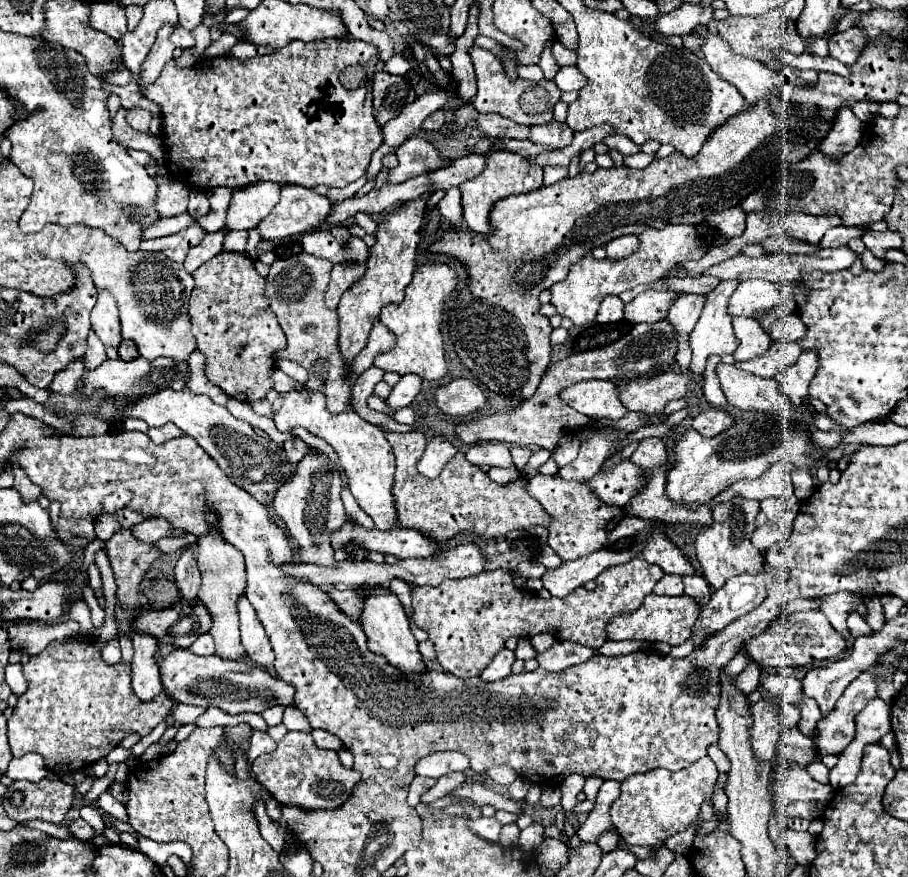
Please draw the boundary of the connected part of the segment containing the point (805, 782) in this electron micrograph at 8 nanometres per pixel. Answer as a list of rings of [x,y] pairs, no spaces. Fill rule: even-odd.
[[[777,759],[773,771],[773,807],[777,819],[787,817],[787,807],[793,801],[831,801],[835,793],[831,785],[817,783],[803,767],[789,759]]]

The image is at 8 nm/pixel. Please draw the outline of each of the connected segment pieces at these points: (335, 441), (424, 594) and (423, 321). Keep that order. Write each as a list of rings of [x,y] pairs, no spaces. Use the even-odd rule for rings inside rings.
[[[291,391],[285,393],[285,405],[277,411],[275,423],[279,431],[291,431],[293,427],[305,427],[309,433],[325,439],[335,453],[339,455],[343,469],[349,477],[349,489],[357,501],[357,505],[375,521],[379,531],[397,529],[397,507],[393,497],[393,475],[395,475],[395,455],[385,439],[383,431],[365,419],[361,419],[355,411],[347,409],[339,415],[331,415],[325,407],[325,397],[321,393]]]
[[[633,557],[623,565],[605,569],[597,577],[595,591],[579,587],[565,599],[541,599],[533,591],[525,589],[523,593],[517,589],[511,573],[505,569],[483,571],[467,579],[443,581],[443,585],[437,587],[411,587],[413,621],[419,629],[427,631],[443,671],[469,679],[479,675],[493,661],[509,637],[529,639],[537,633],[551,633],[559,641],[573,641],[593,649],[601,647],[607,641],[607,621],[615,613],[639,609],[663,575],[663,569],[657,565],[647,563],[643,557]]]
[[[423,265],[415,271],[411,285],[405,289],[403,305],[383,307],[379,321],[395,335],[397,343],[393,349],[383,351],[375,357],[375,365],[383,371],[397,371],[399,375],[415,373],[423,381],[439,381],[447,375],[447,363],[443,357],[441,339],[441,311],[445,297],[455,291],[457,275],[447,265]]]

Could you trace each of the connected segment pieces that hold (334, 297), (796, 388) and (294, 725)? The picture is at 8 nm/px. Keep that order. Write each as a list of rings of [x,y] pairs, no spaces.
[[[337,263],[331,271],[331,281],[327,285],[325,291],[325,303],[329,309],[337,309],[337,303],[341,299],[341,295],[365,273],[365,265],[363,263]]]
[[[803,351],[795,365],[791,365],[775,375],[781,391],[789,397],[793,408],[802,405],[803,399],[807,397],[807,387],[809,387],[809,381],[813,379],[815,371],[817,371],[817,353]]]
[[[289,707],[289,709],[285,709],[283,725],[285,725],[289,731],[303,731],[303,733],[311,733],[311,725],[309,725],[307,717],[305,717],[297,707]]]

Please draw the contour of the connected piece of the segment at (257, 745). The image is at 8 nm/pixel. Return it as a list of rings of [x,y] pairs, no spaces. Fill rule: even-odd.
[[[253,729],[252,732],[253,735],[248,750],[248,770],[251,776],[258,781],[256,775],[252,771],[252,763],[260,754],[273,752],[277,747],[277,743],[271,739],[266,732],[258,729]]]

